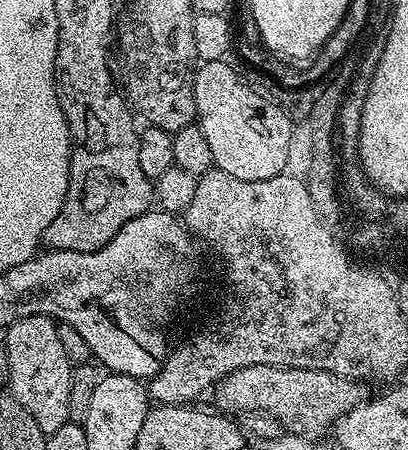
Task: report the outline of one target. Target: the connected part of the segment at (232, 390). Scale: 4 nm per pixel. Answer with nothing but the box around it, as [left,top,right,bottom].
[213,364,368,434]

